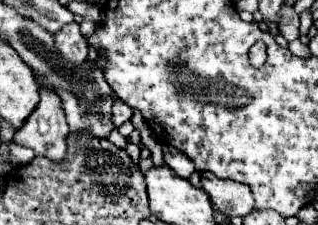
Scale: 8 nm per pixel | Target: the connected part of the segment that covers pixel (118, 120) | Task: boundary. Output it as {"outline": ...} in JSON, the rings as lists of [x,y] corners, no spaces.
{"outline":[[[118,103],[118,105],[114,105],[112,107],[112,123],[114,123],[114,127],[120,127],[124,121],[128,121],[132,117],[132,109],[130,107],[126,107],[124,103]]]}

